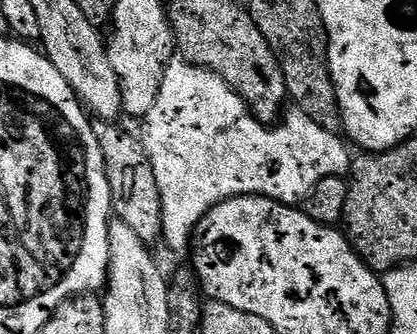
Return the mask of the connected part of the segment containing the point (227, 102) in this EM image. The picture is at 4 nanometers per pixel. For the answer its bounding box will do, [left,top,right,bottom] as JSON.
[141,57,353,251]

